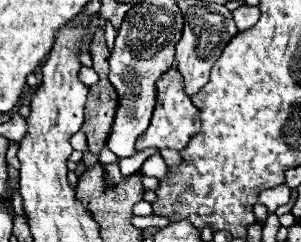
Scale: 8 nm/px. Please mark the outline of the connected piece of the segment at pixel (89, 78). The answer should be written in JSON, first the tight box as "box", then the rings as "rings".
{"box":[79,66,99,87],"rings":[[[82,66],[79,71],[79,79],[86,86],[90,87],[99,81],[99,76],[93,68]]]}

